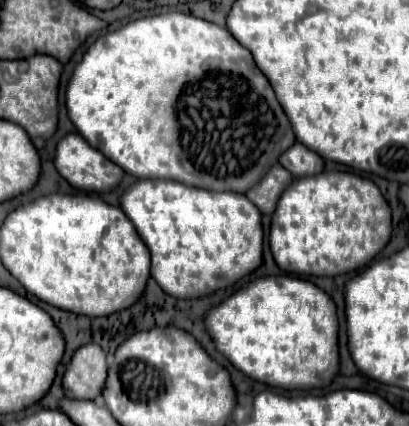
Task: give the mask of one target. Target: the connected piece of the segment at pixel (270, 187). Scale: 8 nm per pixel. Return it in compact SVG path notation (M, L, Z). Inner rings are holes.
M278 164L278 166L272 166L270 172L262 178L262 182L260 182L252 192L248 192L246 196L258 206L258 210L260 210L262 214L272 216L274 210L276 210L276 204L278 204L278 200L280 200L280 196L282 196L282 192L284 192L286 186L292 182L292 178L294 178L294 176L292 176L286 168L282 168L280 164ZM256 194L258 194L258 196L264 194L264 198L254 198Z

